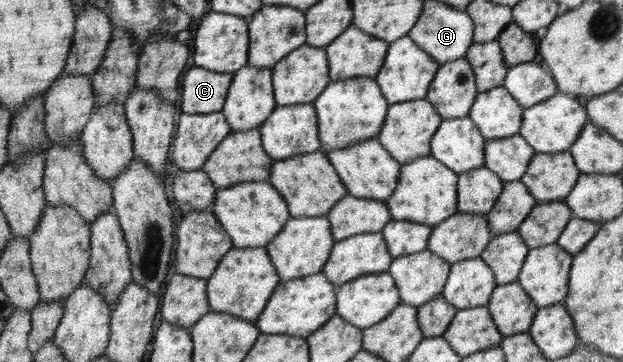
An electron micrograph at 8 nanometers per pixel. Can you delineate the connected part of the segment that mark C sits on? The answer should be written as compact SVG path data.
M194 66L184 76L180 111L190 115L223 111L235 74Z

